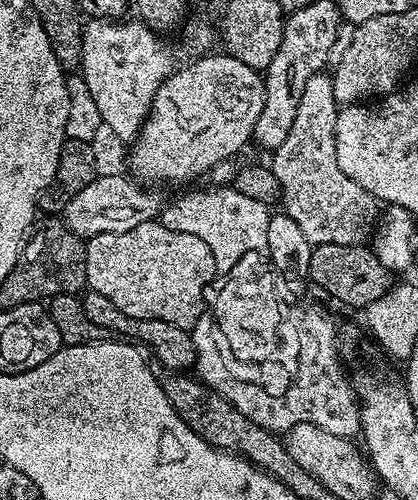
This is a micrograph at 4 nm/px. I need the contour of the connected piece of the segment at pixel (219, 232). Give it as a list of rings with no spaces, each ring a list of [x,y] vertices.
[[[219,184],[215,190],[193,190],[181,198],[166,203],[161,211],[161,221],[169,232],[189,232],[209,244],[213,252],[216,271],[231,270],[246,254],[254,250],[266,251],[269,244],[269,220],[272,211],[252,197],[235,190],[234,185]]]

